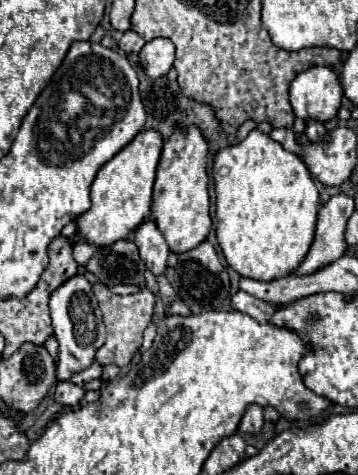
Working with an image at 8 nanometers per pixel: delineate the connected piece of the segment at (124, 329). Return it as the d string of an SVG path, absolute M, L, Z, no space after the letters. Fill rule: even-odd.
M95 284L93 292L97 296L97 302L101 302L101 312L103 312L103 322L107 328L107 340L105 344L97 350L95 360L105 366L105 364L115 364L119 368L127 366L131 362L131 358L135 356L135 352L141 348L141 340L143 340L143 330L147 328L147 324L151 322L153 316L153 306L155 306L155 296L151 294L151 290L143 288L137 294L131 296L119 296L109 292L103 284Z

